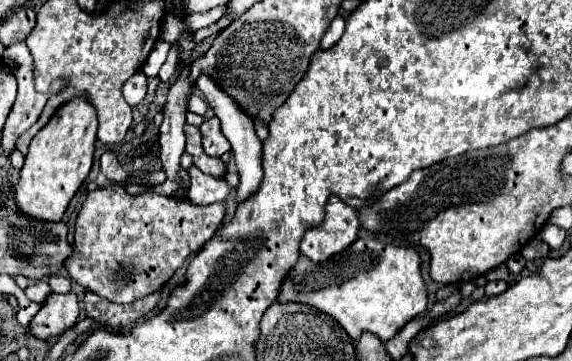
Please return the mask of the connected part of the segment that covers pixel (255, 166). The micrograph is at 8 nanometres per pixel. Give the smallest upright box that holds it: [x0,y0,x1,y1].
[196,75,264,201]

